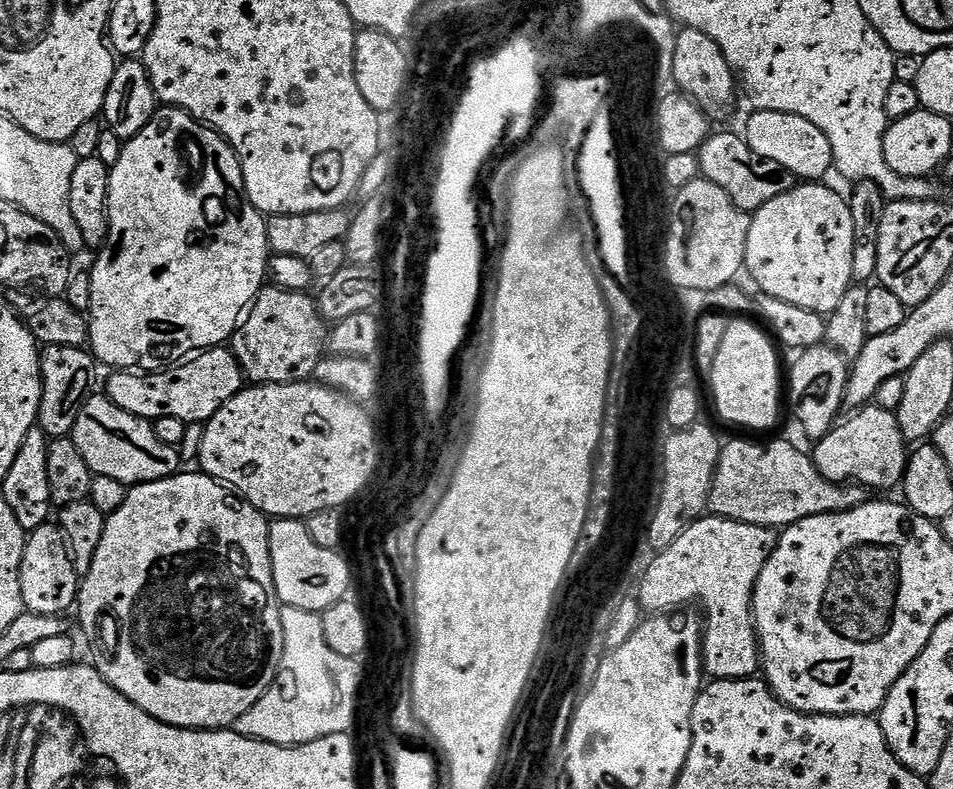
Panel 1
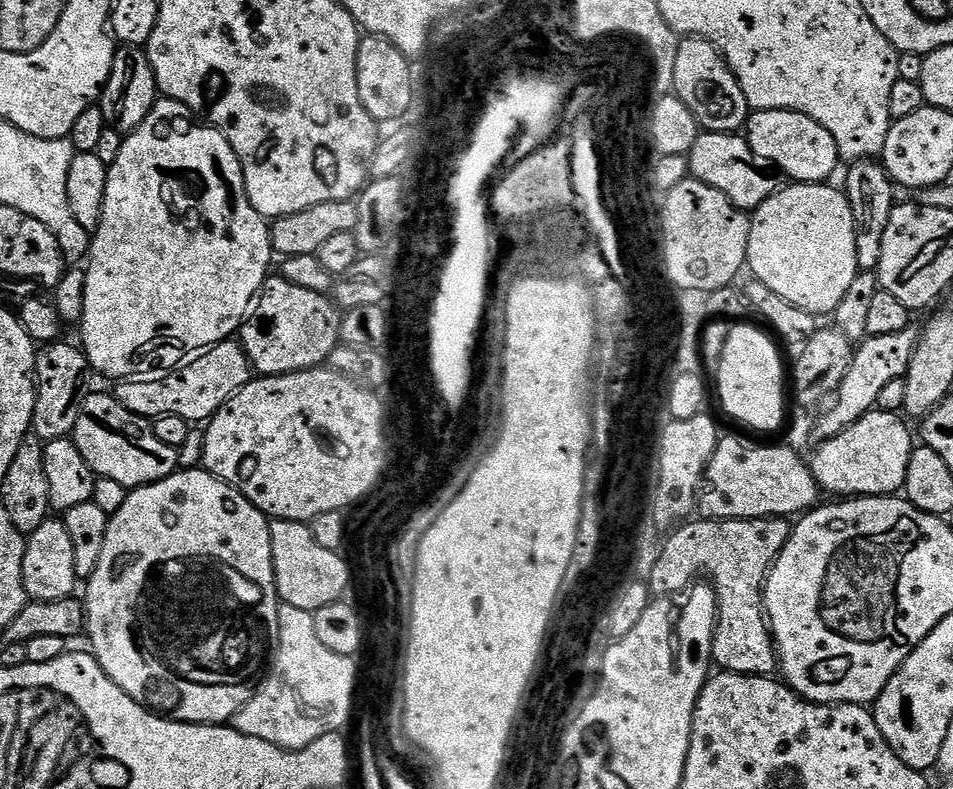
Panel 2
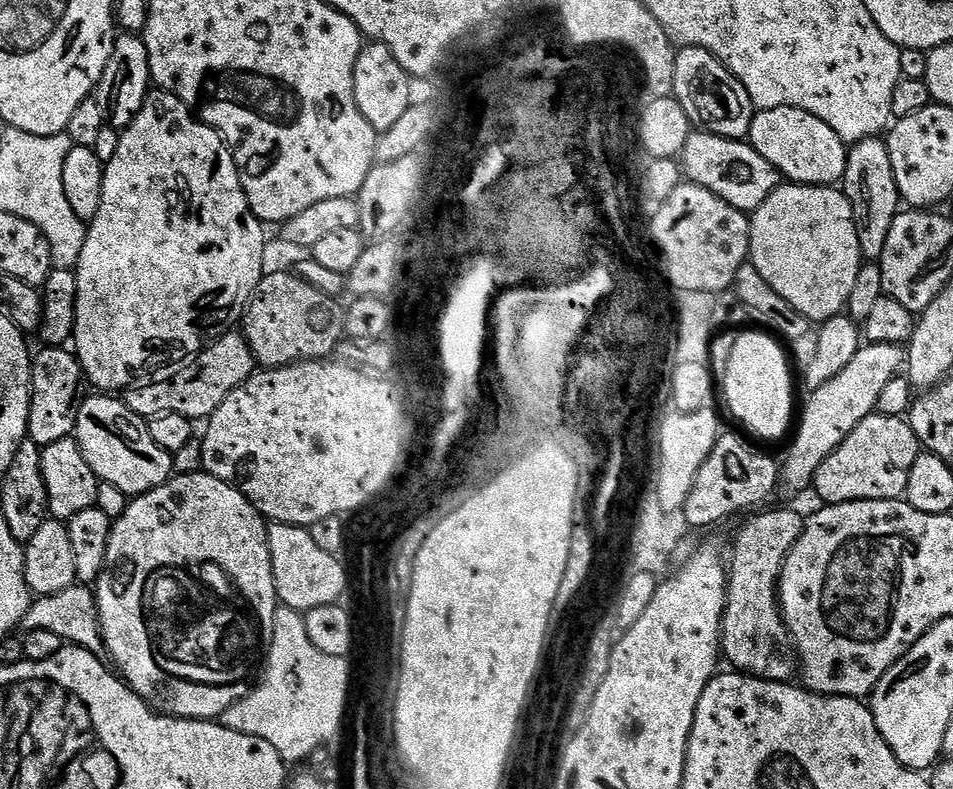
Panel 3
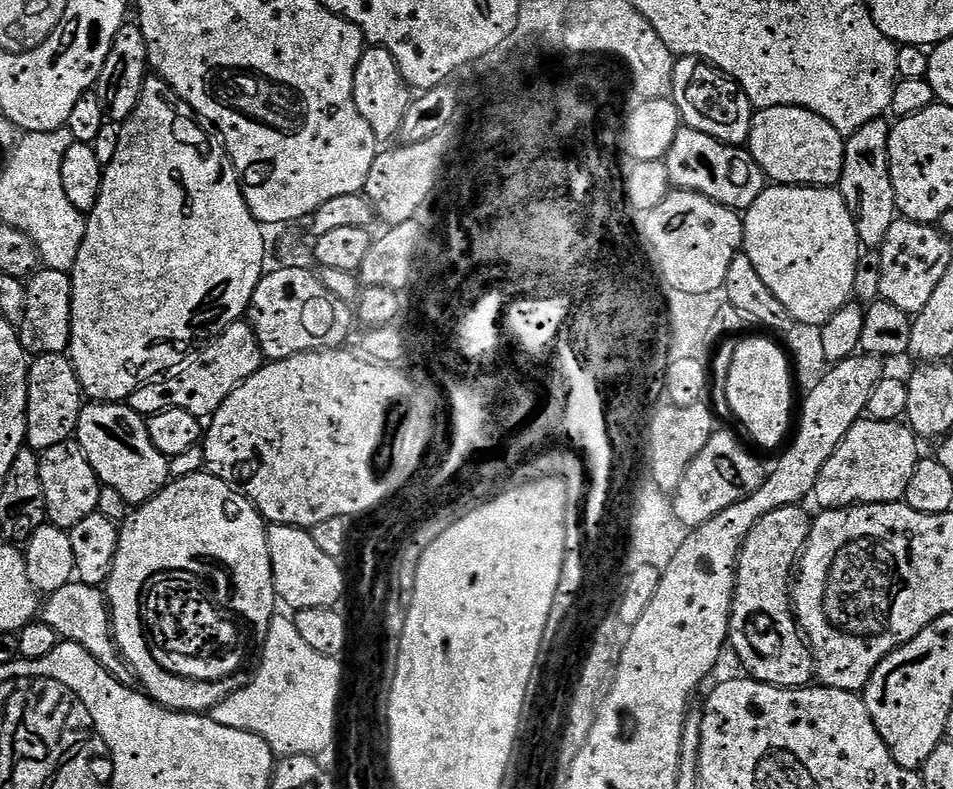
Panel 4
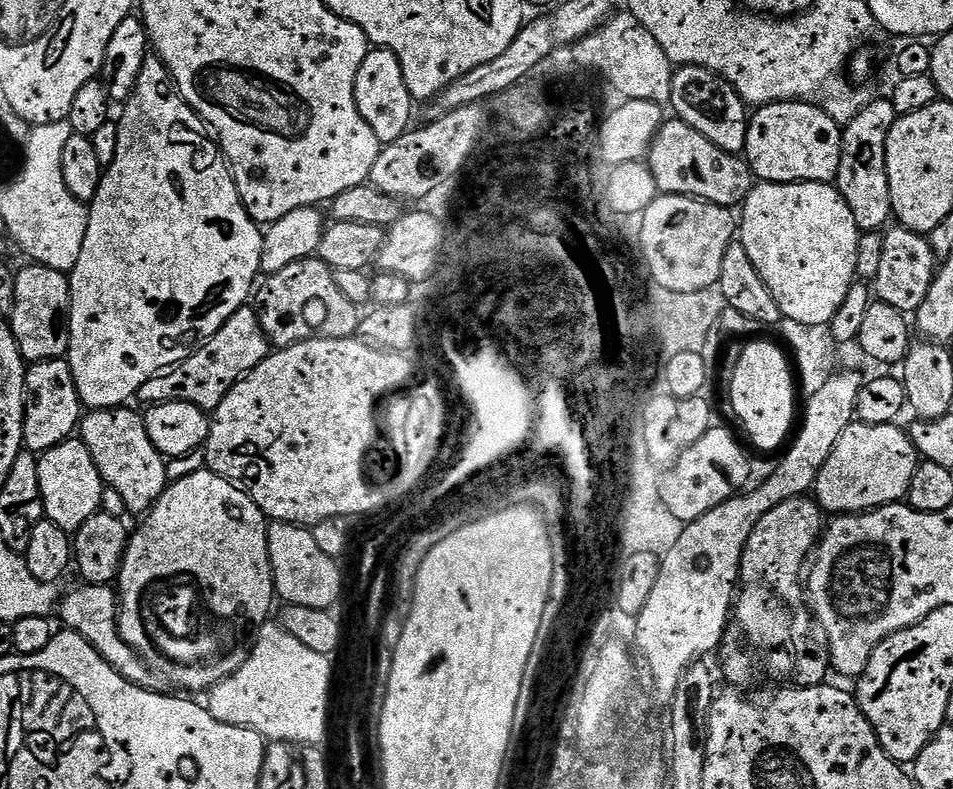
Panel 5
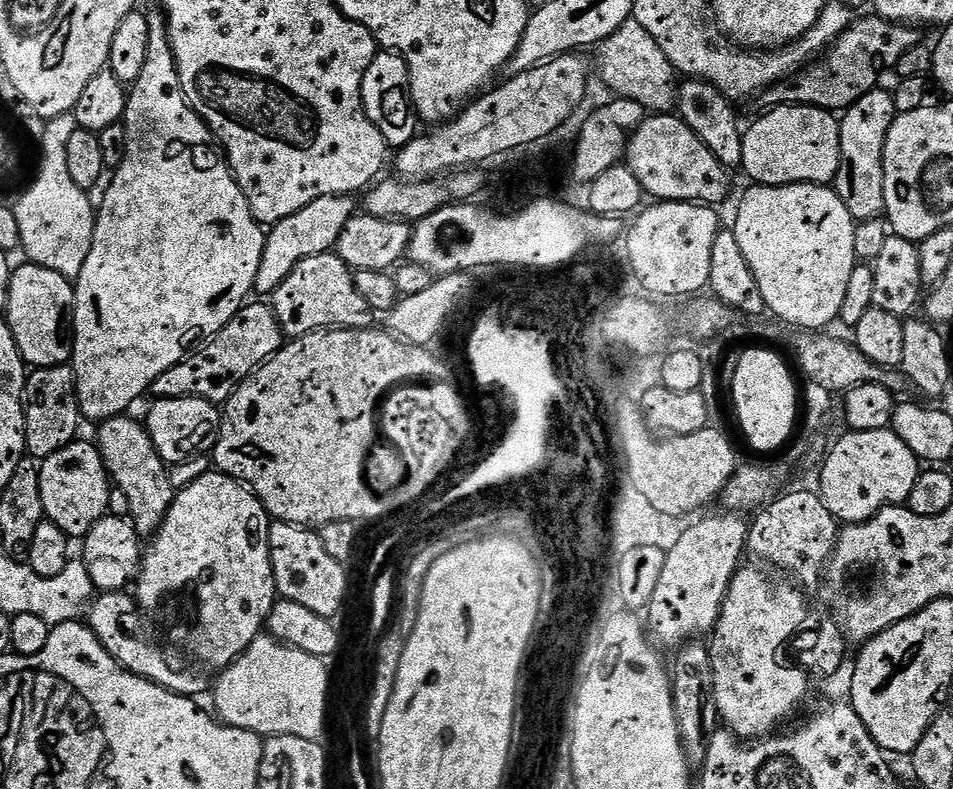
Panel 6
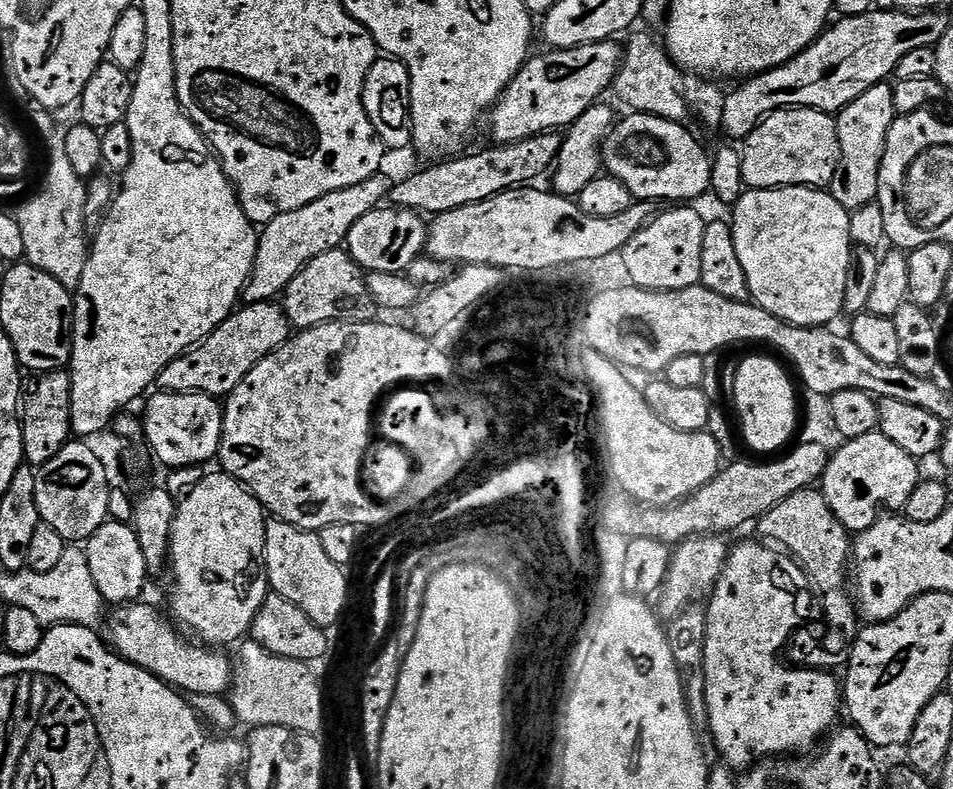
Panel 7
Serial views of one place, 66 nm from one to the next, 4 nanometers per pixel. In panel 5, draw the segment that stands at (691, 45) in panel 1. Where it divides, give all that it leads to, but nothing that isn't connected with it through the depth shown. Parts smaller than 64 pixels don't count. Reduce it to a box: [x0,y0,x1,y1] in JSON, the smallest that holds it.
[670,66,750,154]

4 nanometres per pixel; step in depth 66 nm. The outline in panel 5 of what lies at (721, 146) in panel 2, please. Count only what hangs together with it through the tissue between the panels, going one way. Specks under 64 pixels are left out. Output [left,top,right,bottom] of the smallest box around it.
[646,118,754,210]

